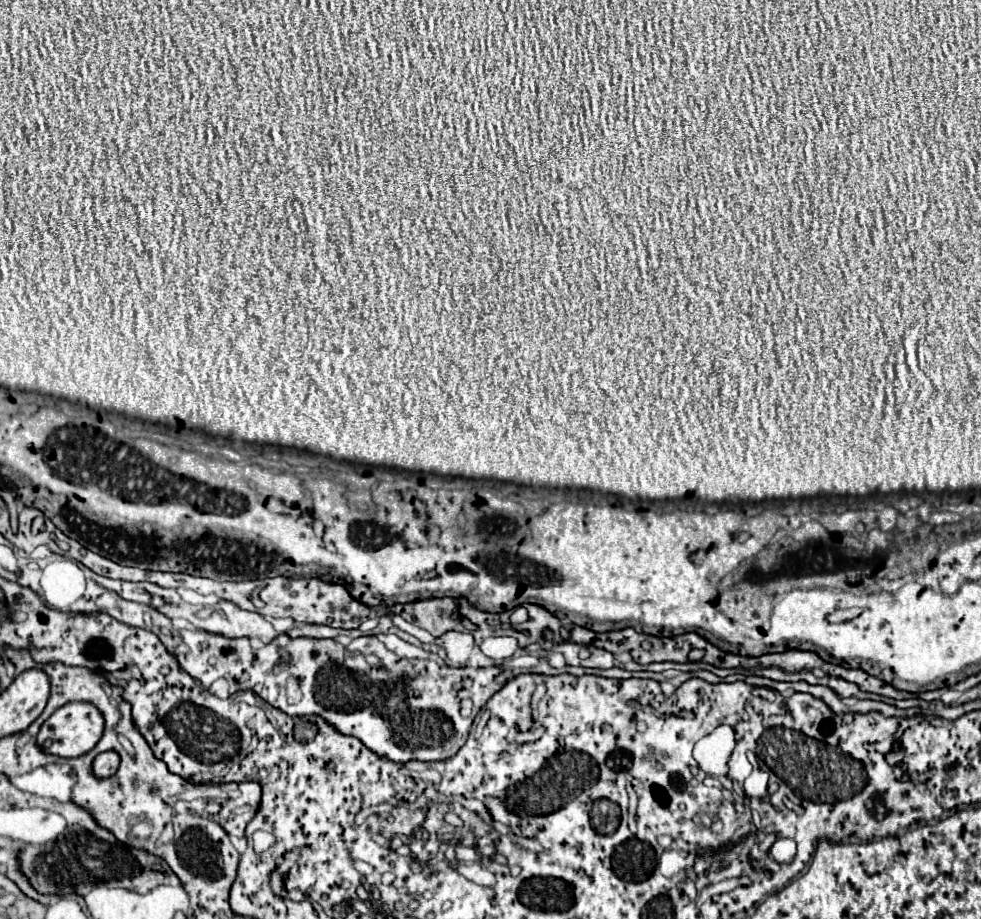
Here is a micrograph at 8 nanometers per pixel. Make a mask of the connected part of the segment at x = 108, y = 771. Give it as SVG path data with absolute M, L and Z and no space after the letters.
M108 750L108 752L102 752L102 754L98 754L98 756L94 758L94 766L92 766L92 768L94 768L94 774L96 774L98 778L108 778L108 776L116 774L118 766L120 766L120 756L118 756L118 752Z

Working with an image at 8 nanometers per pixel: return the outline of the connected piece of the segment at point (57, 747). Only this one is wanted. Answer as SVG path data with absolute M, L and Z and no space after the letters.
M68 702L60 706L40 728L38 732L38 746L54 756L60 758L74 758L90 752L104 732L104 718L100 710L90 702Z

